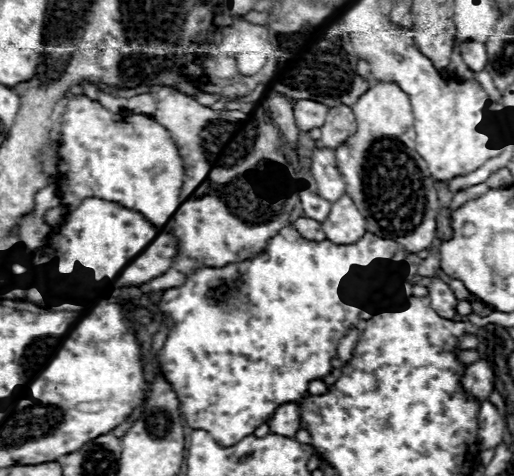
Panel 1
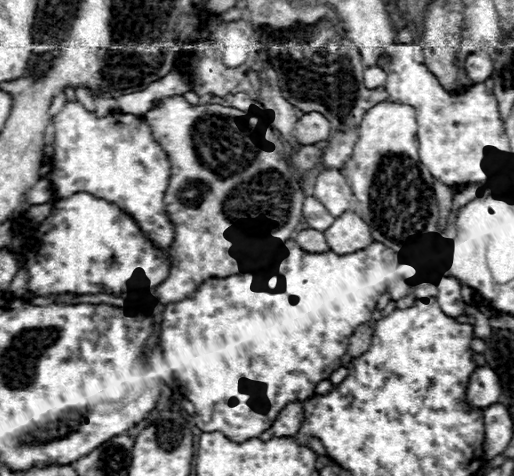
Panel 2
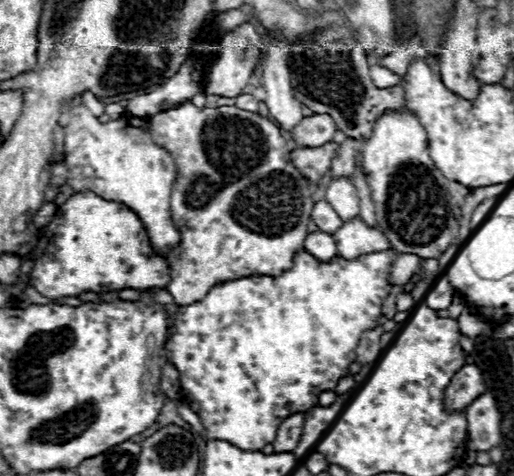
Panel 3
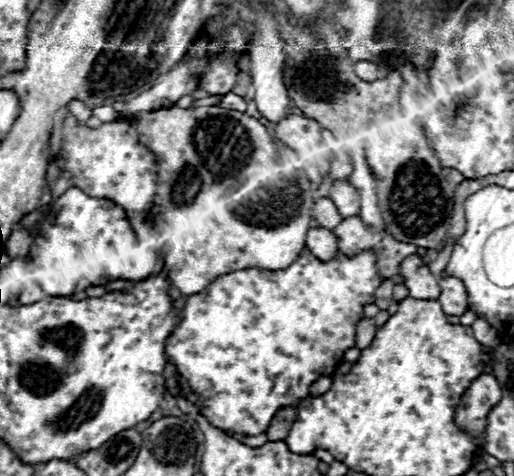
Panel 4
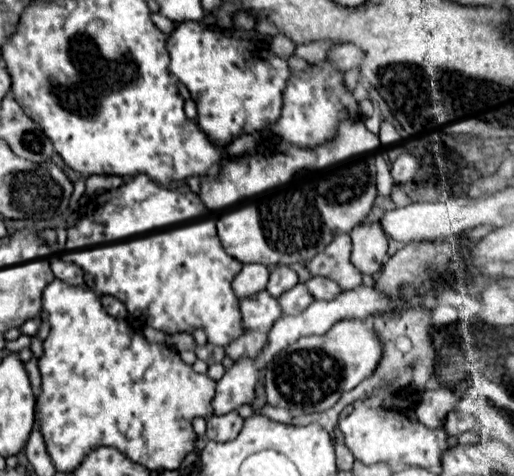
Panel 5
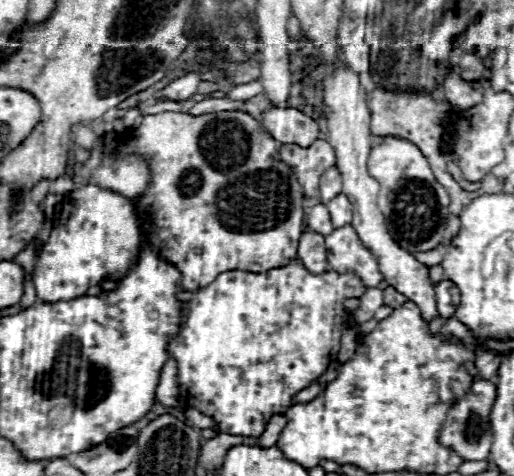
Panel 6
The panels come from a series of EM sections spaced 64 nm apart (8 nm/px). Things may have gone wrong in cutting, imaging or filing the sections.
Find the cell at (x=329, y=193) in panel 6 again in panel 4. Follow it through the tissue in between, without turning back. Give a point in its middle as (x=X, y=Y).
(x=341, y=170)

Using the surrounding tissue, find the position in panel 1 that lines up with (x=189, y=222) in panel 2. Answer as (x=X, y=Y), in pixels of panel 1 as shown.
(x=188, y=215)

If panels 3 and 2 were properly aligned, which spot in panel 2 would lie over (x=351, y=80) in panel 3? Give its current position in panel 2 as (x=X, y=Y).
(x=341, y=78)

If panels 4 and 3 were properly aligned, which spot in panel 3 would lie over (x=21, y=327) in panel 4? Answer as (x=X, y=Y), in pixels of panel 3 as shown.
(x=19, y=333)

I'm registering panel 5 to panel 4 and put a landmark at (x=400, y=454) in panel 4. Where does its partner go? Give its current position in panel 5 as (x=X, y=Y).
(x=59, y=401)

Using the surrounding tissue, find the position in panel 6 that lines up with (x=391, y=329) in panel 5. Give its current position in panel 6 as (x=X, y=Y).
(x=376, y=117)

